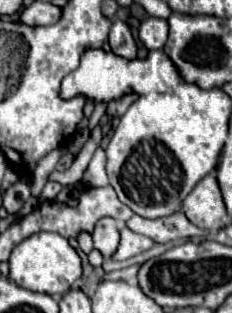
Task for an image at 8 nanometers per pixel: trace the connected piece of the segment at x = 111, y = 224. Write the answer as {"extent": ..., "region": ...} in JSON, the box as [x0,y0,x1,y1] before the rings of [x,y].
{"extent":[92,217,120,257],"region":[[[110,217],[100,219],[96,223],[92,239],[94,239],[94,249],[98,249],[104,257],[112,257],[116,253],[116,249],[118,249],[118,243],[120,243],[116,221],[110,219]]]}

